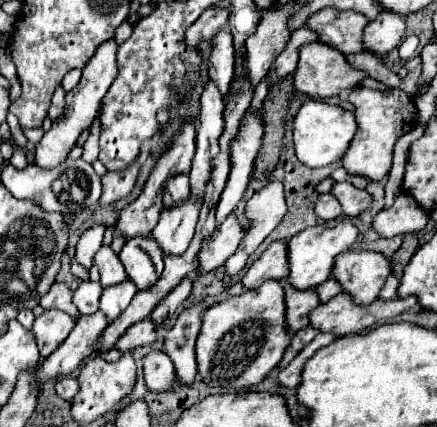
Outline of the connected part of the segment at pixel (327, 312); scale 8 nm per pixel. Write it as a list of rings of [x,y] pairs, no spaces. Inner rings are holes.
[[[339,293],[331,301],[319,305],[317,309],[313,309],[313,313],[309,313],[309,321],[311,321],[311,325],[315,329],[325,331],[325,333],[329,331],[329,333],[333,333],[337,337],[343,337],[343,335],[363,335],[369,327],[373,327],[373,325],[377,325],[377,323],[381,323],[385,319],[393,319],[393,317],[401,315],[403,311],[407,311],[407,309],[411,309],[415,305],[417,305],[417,299],[415,297],[407,297],[407,299],[391,299],[391,301],[377,299],[371,305],[363,305],[361,307],[361,305],[355,305],[349,295]]]

